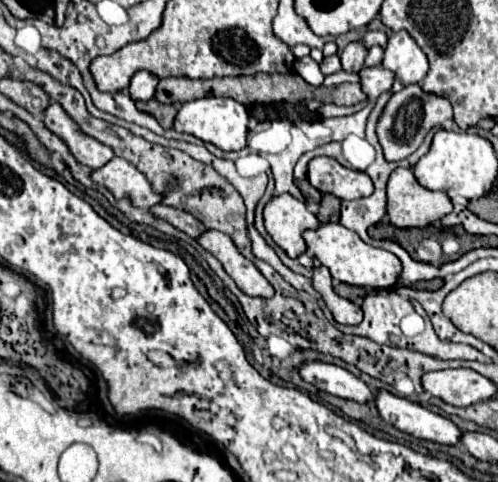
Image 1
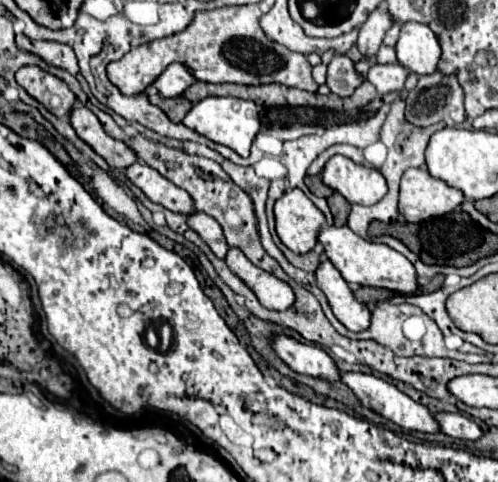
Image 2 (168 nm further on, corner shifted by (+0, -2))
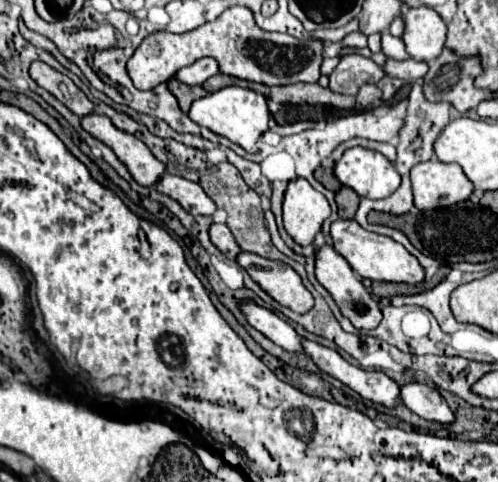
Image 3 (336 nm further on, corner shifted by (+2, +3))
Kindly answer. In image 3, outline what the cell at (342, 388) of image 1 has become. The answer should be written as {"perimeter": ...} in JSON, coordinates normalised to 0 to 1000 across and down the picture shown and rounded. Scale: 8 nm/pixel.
{"perimeter":[[[486,624],[482,641],[494,654],[498,670],[514,687],[522,687],[530,699],[538,699],[546,712],[554,712],[558,720],[582,732],[610,732],[606,699],[594,691],[594,683],[578,666],[562,662],[558,654],[550,654],[530,637],[518,637],[506,624]]]}

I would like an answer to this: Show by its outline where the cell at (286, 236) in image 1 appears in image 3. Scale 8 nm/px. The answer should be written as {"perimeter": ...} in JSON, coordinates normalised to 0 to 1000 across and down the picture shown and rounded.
{"perimeter":[[[590,371],[578,380],[566,421],[566,459],[574,483],[598,508],[622,508],[659,450],[663,425],[655,409],[627,392],[614,371]]]}

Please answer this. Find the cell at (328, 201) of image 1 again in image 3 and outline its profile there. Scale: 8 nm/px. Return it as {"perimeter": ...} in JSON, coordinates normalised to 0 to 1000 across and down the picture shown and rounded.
{"perimeter":[[[687,388],[675,400],[675,425],[679,425],[683,454],[707,454],[719,434],[719,417],[723,417],[723,409],[703,388]]]}

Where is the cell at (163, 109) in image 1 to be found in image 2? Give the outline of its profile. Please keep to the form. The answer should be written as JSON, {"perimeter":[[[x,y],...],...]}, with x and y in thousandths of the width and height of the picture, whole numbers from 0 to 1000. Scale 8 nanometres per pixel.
{"perimeter":[[[297,178],[293,195],[297,195],[297,203],[301,203],[305,216],[321,220],[337,237],[337,245],[345,253],[365,253],[369,241],[378,237],[378,228],[390,220],[382,207],[373,207],[365,199],[357,199],[357,203],[329,203],[329,199],[317,195],[317,187],[309,178]]]}

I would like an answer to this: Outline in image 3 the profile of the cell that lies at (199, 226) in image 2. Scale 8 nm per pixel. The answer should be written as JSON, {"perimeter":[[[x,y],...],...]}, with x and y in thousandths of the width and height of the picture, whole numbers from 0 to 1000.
{"perimeter":[[[426,463],[422,475],[422,500],[458,533],[458,537],[470,537],[478,525],[482,525],[482,512],[474,508],[462,475],[450,467],[450,463]]]}

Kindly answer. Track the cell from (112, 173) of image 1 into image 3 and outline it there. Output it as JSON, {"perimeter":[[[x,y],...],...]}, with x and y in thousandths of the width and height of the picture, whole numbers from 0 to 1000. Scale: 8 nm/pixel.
{"perimeter":[[[329,359],[321,376],[313,376],[309,392],[325,405],[337,405],[341,413],[357,417],[369,438],[382,446],[426,446],[434,438],[430,417],[406,396],[406,388],[390,376],[378,376],[357,363]]]}

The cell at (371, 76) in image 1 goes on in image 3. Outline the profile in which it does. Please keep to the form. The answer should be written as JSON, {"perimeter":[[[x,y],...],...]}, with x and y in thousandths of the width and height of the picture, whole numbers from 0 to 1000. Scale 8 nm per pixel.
{"perimeter":[[[775,122],[775,131],[767,135],[771,151],[779,160],[799,160],[799,164],[815,164],[815,168],[835,168],[847,164],[859,147],[859,135],[847,127],[831,127],[831,122],[811,122],[811,127],[795,127],[795,122]]]}

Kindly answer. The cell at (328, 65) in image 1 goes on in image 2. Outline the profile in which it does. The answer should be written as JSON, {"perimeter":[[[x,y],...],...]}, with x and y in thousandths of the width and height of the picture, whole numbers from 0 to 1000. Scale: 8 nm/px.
{"perimeter":[[[671,116],[671,124],[659,137],[659,183],[667,195],[683,203],[699,203],[711,195],[711,187],[731,170],[735,162],[715,149],[711,129],[699,116]]]}

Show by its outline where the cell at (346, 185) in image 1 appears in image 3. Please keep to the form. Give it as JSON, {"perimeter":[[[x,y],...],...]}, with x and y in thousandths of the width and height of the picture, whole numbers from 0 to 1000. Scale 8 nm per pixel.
{"perimeter":[[[727,305],[695,309],[671,342],[671,363],[687,384],[739,413],[771,413],[803,384],[791,342],[771,322]]]}

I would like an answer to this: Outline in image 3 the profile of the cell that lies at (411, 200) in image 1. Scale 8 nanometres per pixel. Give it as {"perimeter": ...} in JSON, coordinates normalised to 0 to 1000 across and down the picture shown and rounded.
{"perimeter":[[[880,330],[839,338],[823,355],[831,425],[843,438],[904,429],[936,417],[952,396],[952,384],[936,371],[920,342],[896,342]]]}

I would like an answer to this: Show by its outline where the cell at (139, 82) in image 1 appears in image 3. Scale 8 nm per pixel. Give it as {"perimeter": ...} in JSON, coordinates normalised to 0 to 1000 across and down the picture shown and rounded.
{"perimeter":[[[410,118],[410,122],[398,122],[398,127],[390,127],[386,135],[378,135],[369,143],[357,143],[349,164],[357,172],[369,172],[369,176],[386,180],[386,176],[406,176],[414,164],[422,164],[422,160],[430,160],[438,151],[442,151],[438,131],[430,122],[422,122],[422,118]]]}

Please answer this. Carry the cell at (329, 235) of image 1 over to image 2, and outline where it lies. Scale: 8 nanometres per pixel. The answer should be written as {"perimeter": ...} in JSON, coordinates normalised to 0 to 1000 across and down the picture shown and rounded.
{"perimeter":[[[699,469],[651,473],[639,490],[639,502],[651,506],[655,531],[663,535],[663,544],[671,552],[679,552],[679,560],[703,589],[775,598],[775,602],[803,606],[803,610],[831,610],[839,602],[831,548],[815,531],[807,531],[803,523],[795,523],[791,515],[783,515],[775,506],[755,506],[755,502],[731,498],[719,485],[711,485]]]}

